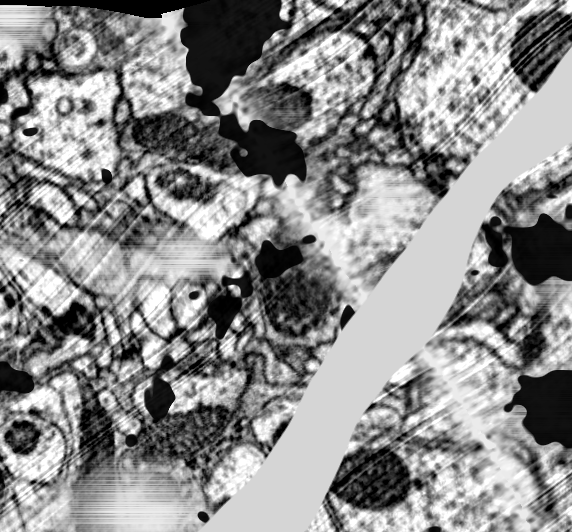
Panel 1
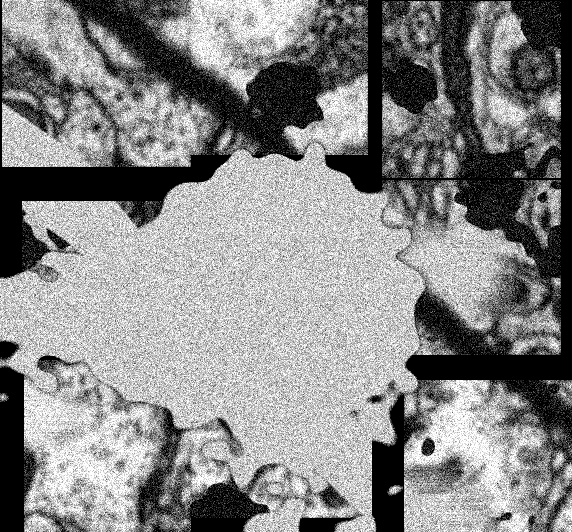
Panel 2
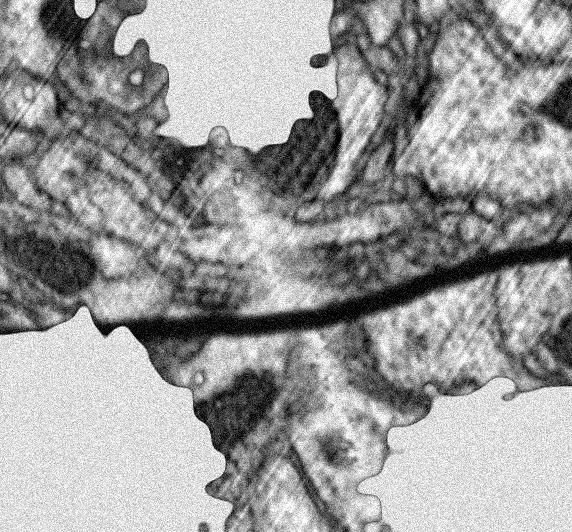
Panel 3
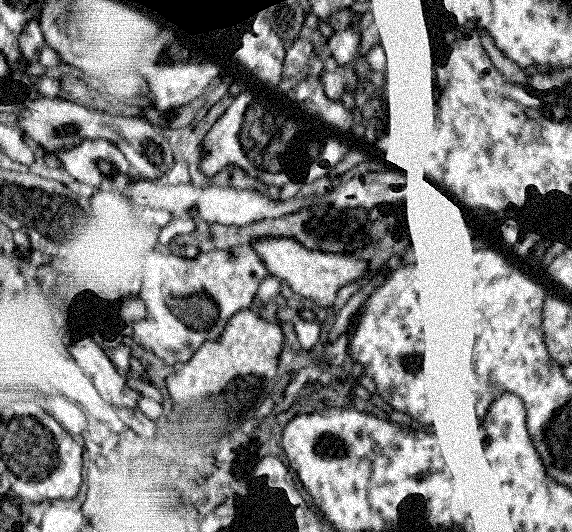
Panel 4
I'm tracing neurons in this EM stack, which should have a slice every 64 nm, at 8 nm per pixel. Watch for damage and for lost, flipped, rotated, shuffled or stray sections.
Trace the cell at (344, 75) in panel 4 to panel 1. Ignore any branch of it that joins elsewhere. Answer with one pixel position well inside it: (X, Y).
(381, 44)

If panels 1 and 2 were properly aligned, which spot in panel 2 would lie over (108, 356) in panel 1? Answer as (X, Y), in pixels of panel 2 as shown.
(447, 163)

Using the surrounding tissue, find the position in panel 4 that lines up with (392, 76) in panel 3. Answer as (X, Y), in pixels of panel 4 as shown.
(358, 98)

